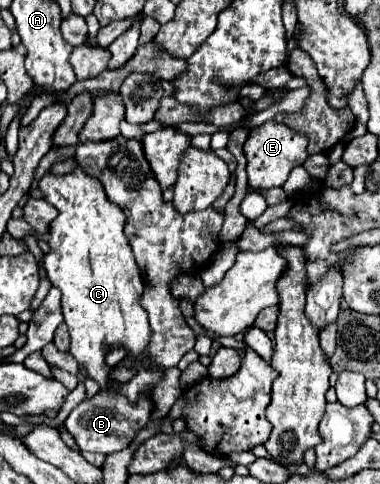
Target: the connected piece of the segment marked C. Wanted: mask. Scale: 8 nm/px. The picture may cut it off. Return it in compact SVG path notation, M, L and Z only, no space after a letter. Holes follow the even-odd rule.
M77 162L69 174L59 176L47 172L39 180L39 190L45 194L43 200L59 210L47 232L49 254L45 256L45 270L51 284L63 294L61 308L71 334L71 356L85 368L91 380L101 388L125 396L131 406L135 406L139 398L153 400L153 388L163 380L165 370L161 366L151 366L149 356L137 360L137 356L147 352L153 332L147 312L139 304L143 280L123 232L127 222L123 208L111 202L103 184L95 176L89 176ZM113 344L125 350L127 360L135 360L137 374L129 382L115 382L111 378L115 366L109 366L105 358L113 350Z

